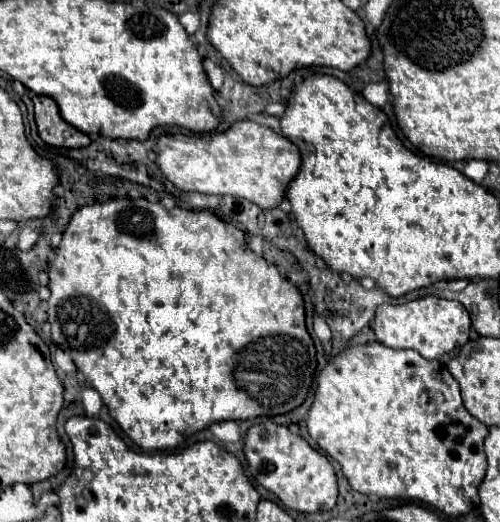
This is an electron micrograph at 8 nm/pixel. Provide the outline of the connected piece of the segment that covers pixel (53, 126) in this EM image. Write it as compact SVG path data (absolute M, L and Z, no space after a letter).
M33 96L33 104L35 104L35 122L39 128L39 138L45 144L63 146L63 148L89 146L89 142L91 142L89 136L83 134L81 130L73 128L71 124L67 124L61 118L55 100L51 100L47 96Z

